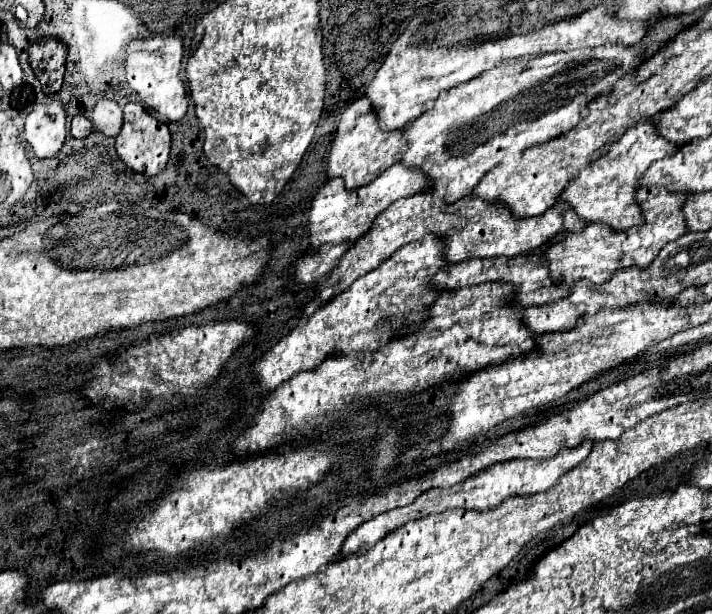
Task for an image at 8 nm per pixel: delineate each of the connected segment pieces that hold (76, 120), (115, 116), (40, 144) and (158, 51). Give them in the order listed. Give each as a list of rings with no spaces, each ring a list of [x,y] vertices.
[[[83,114],[73,116],[73,122],[71,122],[73,138],[87,138],[91,134],[91,130],[93,130],[93,126],[91,126],[91,122]]]
[[[101,98],[95,108],[93,108],[93,126],[95,130],[107,134],[107,136],[117,136],[121,130],[123,122],[123,112],[121,106],[113,100]]]
[[[61,102],[39,104],[25,120],[25,138],[37,158],[51,158],[59,152],[67,136],[65,106]]]
[[[179,36],[169,38],[141,38],[133,40],[127,48],[129,60],[125,62],[127,82],[141,96],[143,106],[153,110],[165,120],[181,120],[187,114],[187,92],[185,84],[179,78],[181,58],[183,58],[183,42]]]

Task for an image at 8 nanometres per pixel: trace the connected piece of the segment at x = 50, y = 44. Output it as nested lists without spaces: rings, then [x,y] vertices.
[[[43,36],[35,40],[29,48],[29,62],[35,70],[37,78],[45,86],[47,94],[53,94],[63,84],[65,72],[65,58],[67,58],[67,44],[53,36]]]

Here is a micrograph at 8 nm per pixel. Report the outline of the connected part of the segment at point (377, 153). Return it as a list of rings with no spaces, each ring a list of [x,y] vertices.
[[[365,98],[353,102],[343,114],[337,126],[337,132],[331,140],[327,176],[343,178],[347,190],[357,190],[371,182],[377,174],[385,172],[395,162],[395,154],[401,150],[401,132],[383,132],[377,122],[373,122],[373,110],[369,110],[369,102]]]

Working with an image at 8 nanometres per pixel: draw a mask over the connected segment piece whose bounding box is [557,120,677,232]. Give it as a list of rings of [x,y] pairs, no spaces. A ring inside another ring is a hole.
[[[651,120],[631,126],[617,142],[611,144],[611,150],[607,154],[591,162],[573,180],[567,182],[565,190],[557,196],[557,202],[569,204],[585,222],[605,224],[613,232],[625,232],[629,230],[629,226],[637,226],[637,222],[641,222],[641,212],[637,208],[637,202],[633,202],[637,178],[649,168],[653,160],[673,154],[675,148],[677,144],[667,144],[657,134]]]

